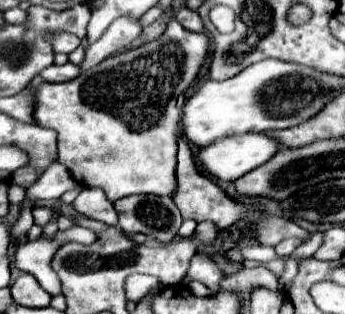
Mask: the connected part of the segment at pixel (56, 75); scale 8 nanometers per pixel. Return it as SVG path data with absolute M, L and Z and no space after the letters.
M67 62L67 64L63 64L63 66L51 64L51 66L43 68L43 70L39 72L39 76L41 76L45 82L67 82L67 80L71 80L71 78L77 78L79 72L81 72L79 66Z

